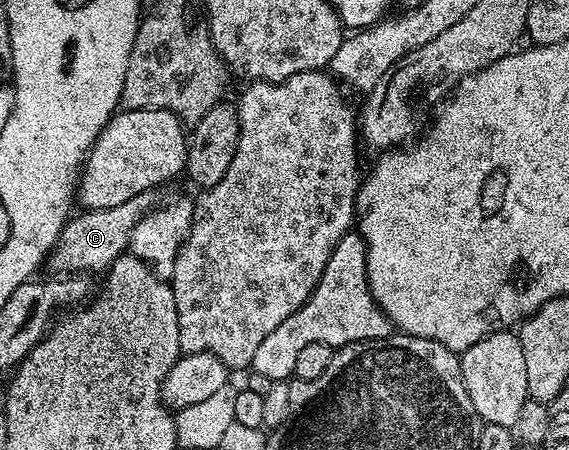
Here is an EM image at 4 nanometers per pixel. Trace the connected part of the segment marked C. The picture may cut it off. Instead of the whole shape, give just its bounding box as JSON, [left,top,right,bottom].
[50,188,162,274]

